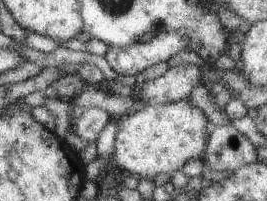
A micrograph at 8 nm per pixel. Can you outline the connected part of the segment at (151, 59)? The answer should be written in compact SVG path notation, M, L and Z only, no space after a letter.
M176 30L156 32L148 42L134 42L128 46L107 46L103 57L116 74L134 76L137 72L166 61L178 52L186 51L188 36Z

